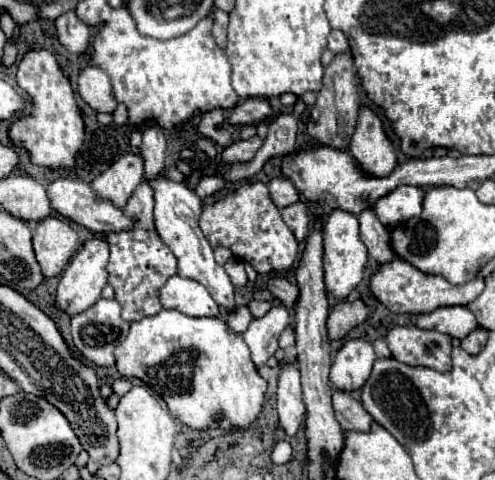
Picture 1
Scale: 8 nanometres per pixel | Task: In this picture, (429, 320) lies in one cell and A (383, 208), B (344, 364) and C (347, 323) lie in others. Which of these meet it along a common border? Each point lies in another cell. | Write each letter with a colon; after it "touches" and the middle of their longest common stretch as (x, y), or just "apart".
A: apart
B: apart
C: apart

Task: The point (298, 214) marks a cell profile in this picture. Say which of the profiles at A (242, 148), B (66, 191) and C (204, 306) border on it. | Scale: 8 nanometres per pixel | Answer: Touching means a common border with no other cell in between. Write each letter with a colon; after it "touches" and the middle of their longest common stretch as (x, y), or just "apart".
A: apart
B: apart
C: apart

